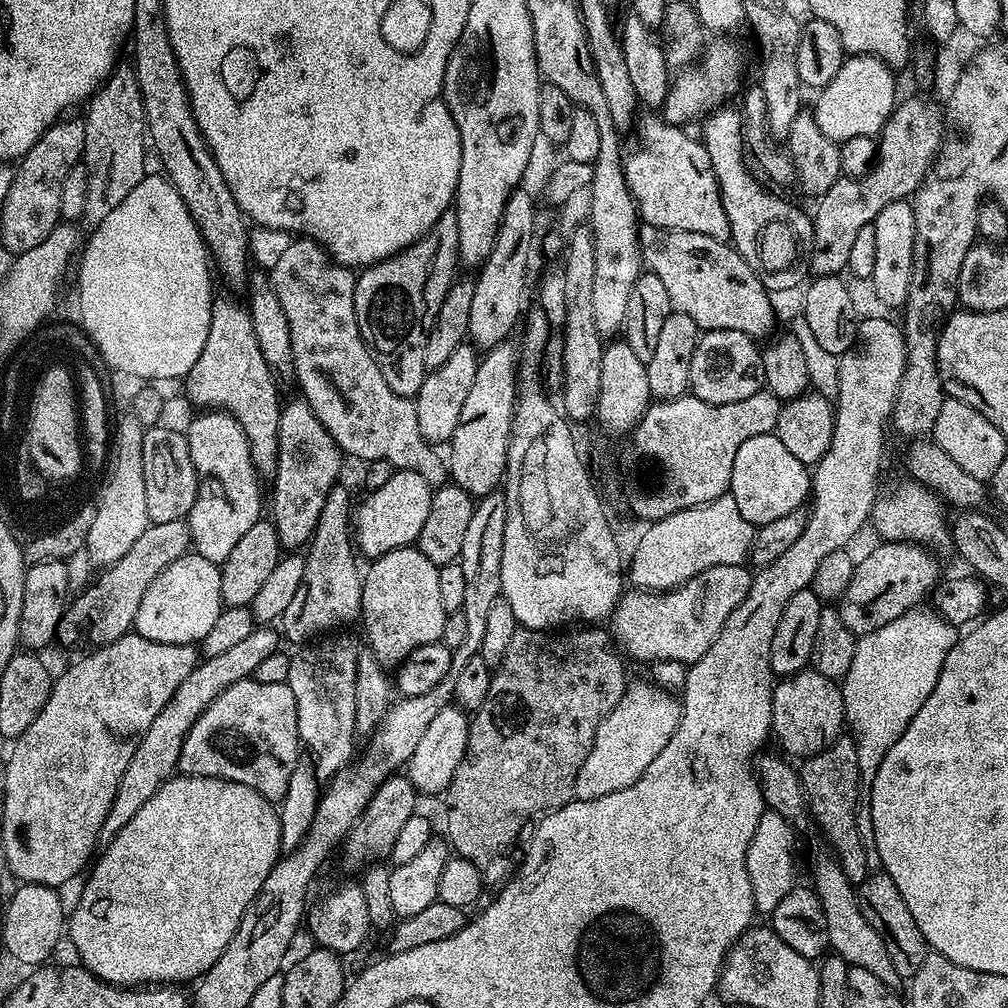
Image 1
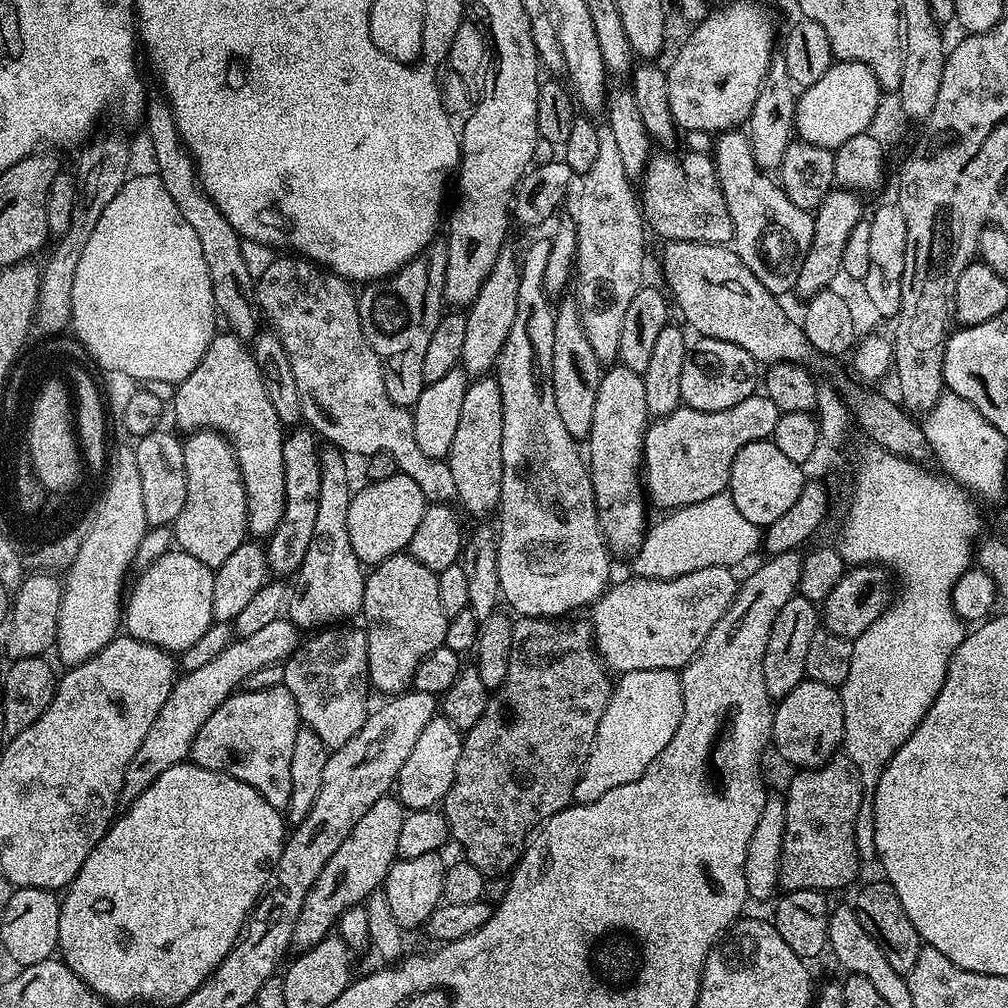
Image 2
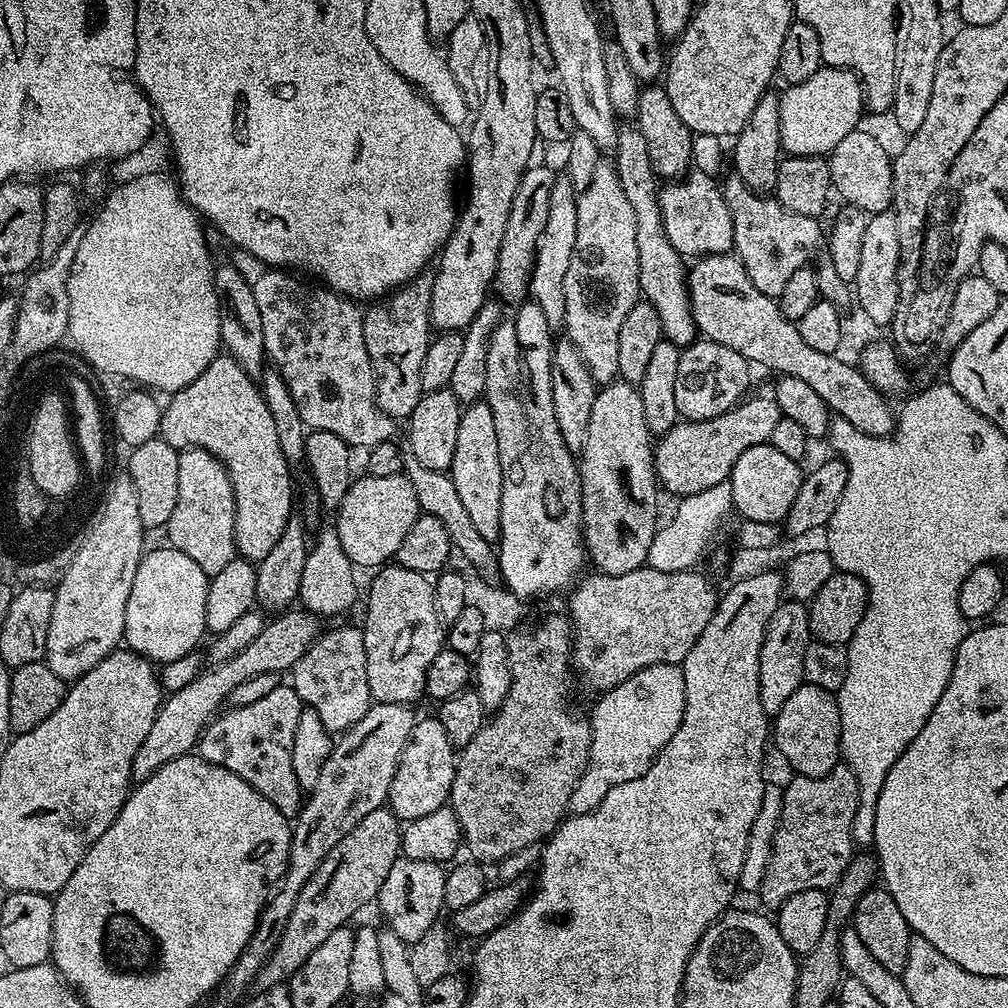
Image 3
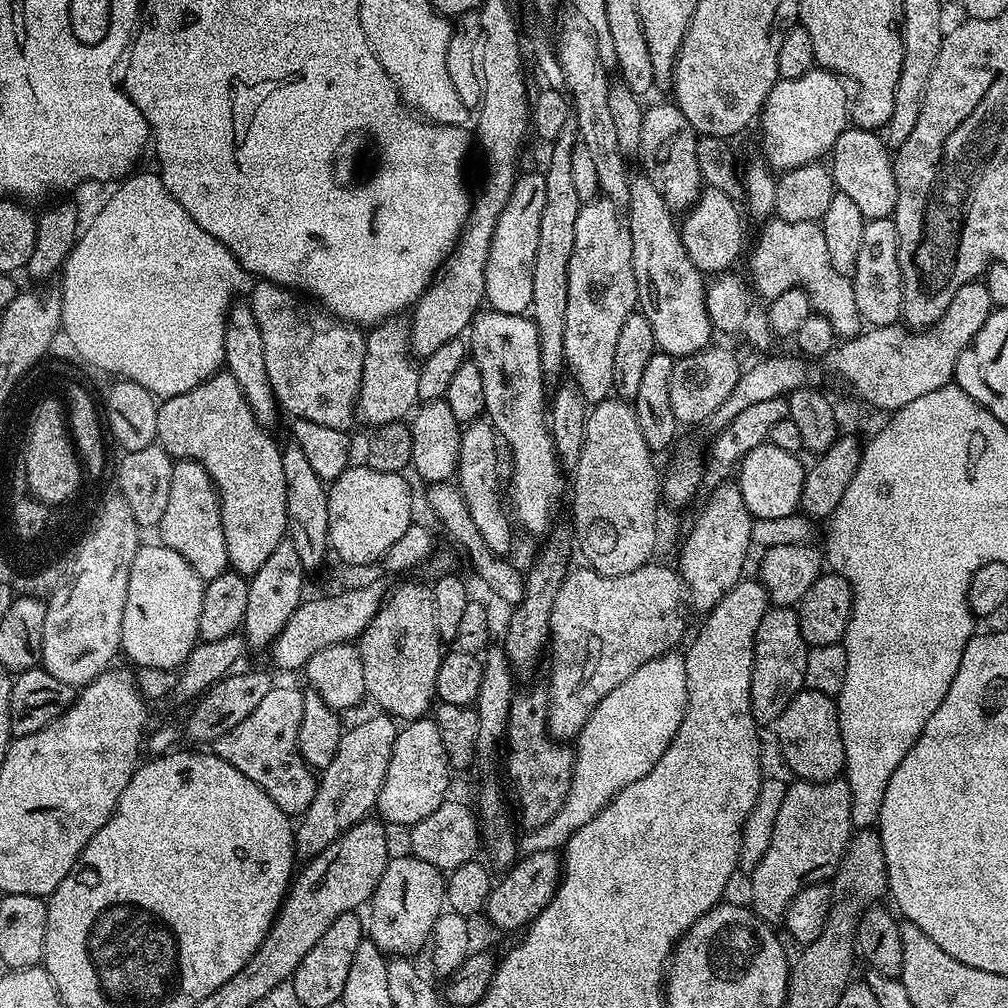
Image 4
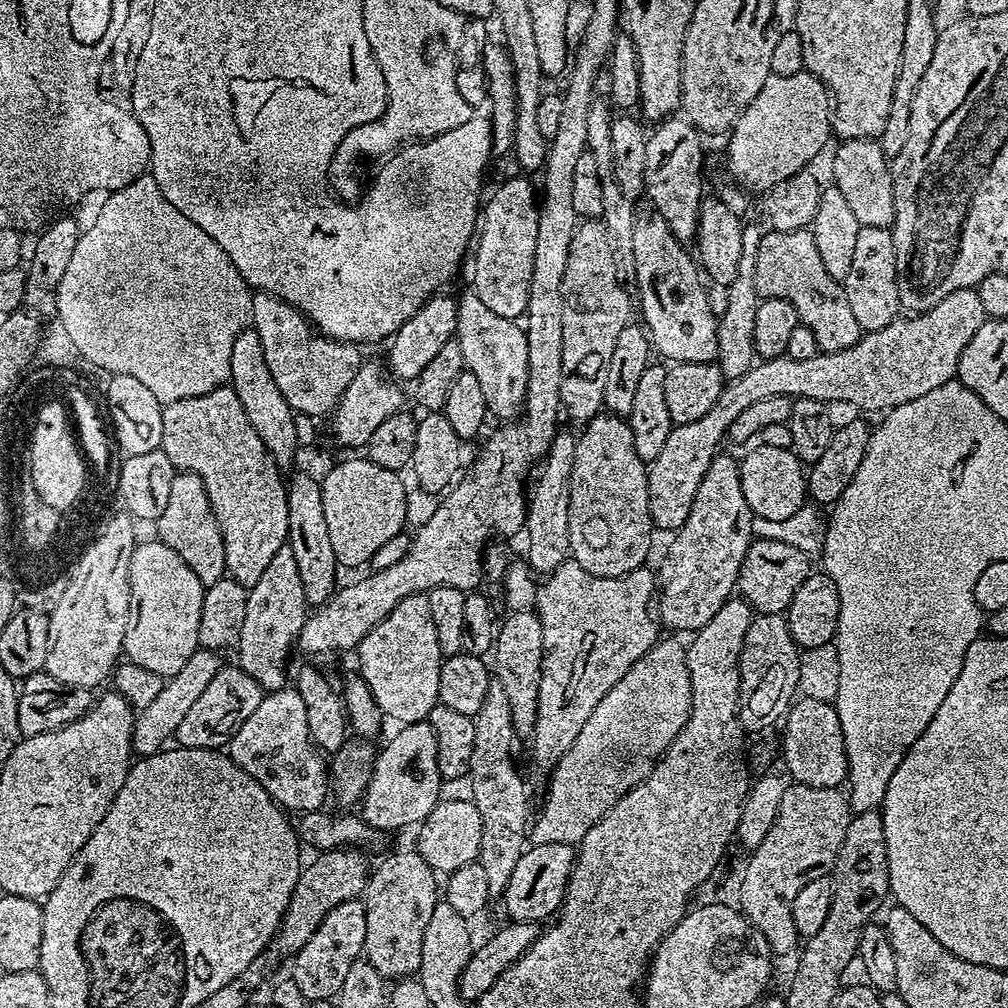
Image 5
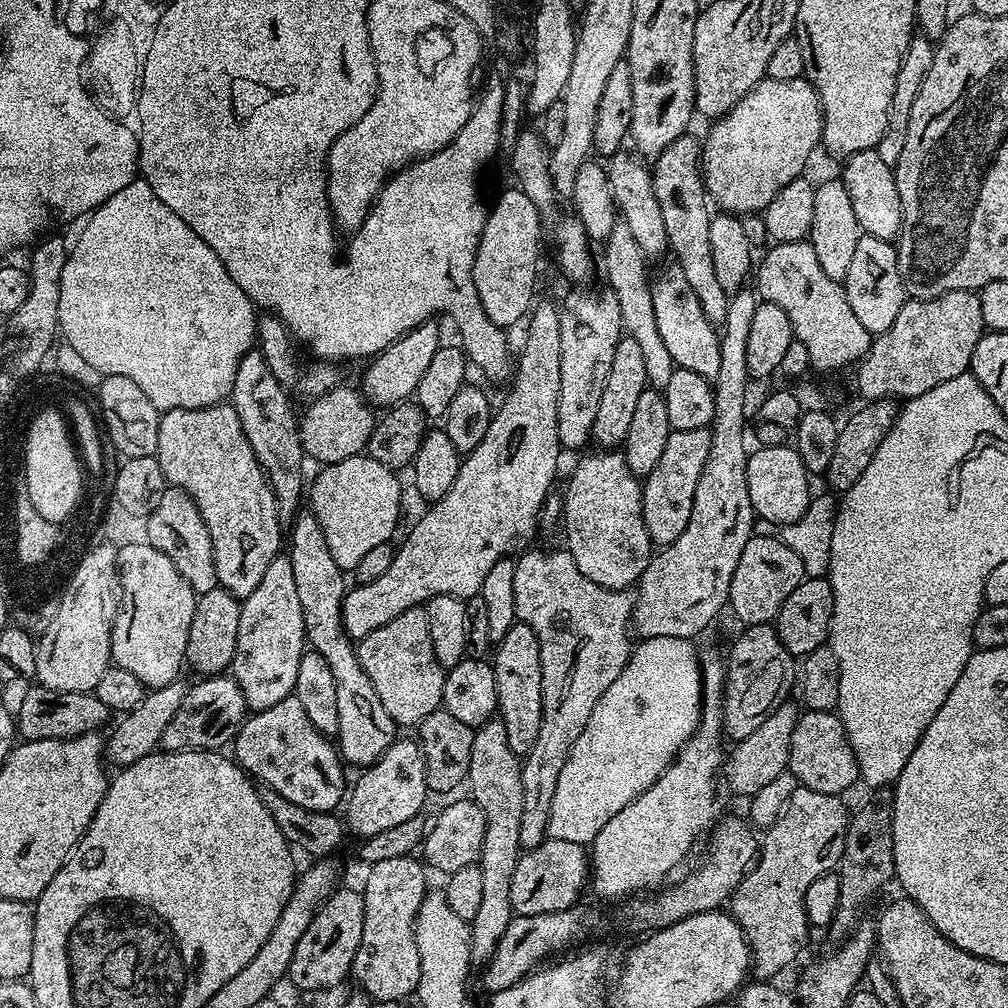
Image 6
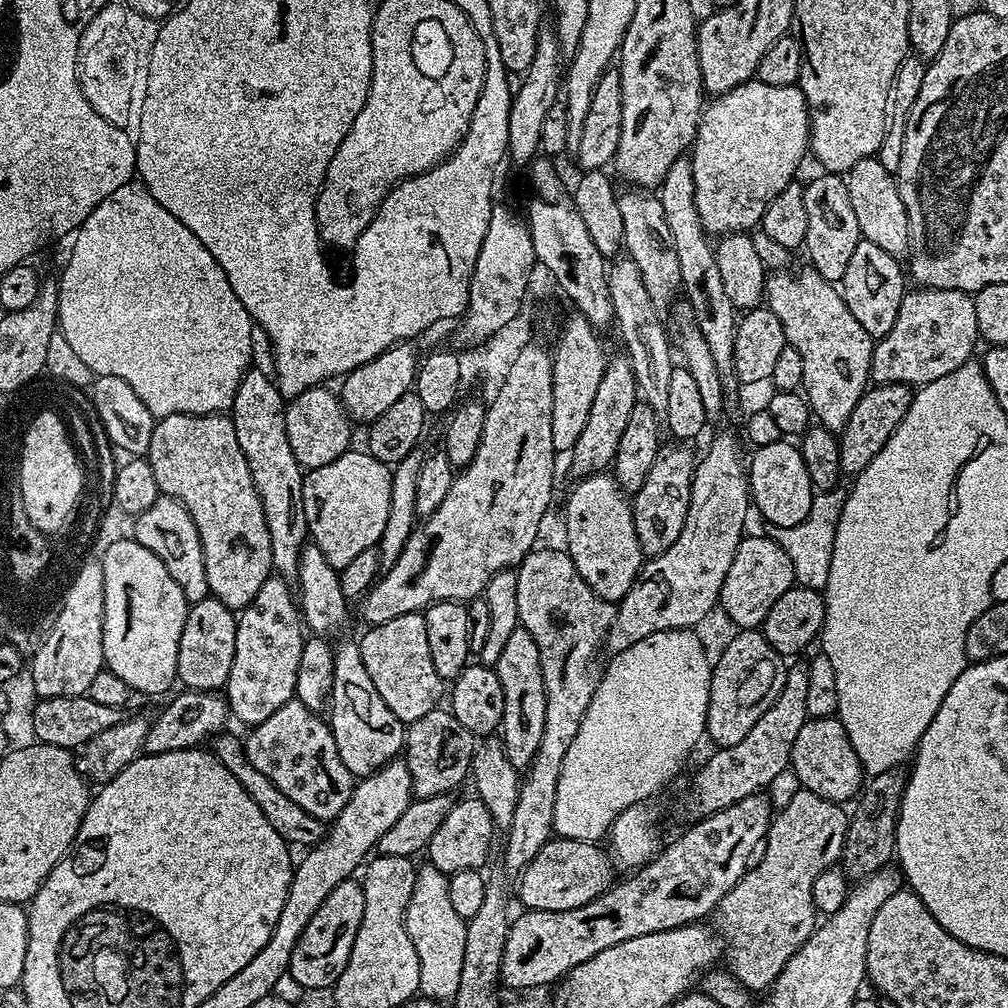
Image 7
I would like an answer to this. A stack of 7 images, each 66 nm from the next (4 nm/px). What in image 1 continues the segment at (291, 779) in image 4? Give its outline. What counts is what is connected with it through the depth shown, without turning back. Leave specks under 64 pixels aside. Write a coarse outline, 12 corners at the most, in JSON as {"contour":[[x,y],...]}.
{"contour":[[239,680],[190,726],[185,776],[279,802],[302,758],[294,690]]}

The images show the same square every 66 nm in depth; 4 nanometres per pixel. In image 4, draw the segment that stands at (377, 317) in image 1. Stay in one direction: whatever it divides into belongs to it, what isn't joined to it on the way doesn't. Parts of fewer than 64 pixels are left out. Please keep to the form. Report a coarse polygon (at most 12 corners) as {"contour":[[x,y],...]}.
{"contour":[[409,321],[367,333],[356,412],[371,426],[421,403]]}

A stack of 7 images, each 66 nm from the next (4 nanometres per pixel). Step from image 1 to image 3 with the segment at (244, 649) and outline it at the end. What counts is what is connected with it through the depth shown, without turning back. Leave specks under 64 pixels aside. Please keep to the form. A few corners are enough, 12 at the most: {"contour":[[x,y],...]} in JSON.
{"contour":[[284,610],[161,703],[132,778],[189,755],[246,678],[287,673],[317,617]]}

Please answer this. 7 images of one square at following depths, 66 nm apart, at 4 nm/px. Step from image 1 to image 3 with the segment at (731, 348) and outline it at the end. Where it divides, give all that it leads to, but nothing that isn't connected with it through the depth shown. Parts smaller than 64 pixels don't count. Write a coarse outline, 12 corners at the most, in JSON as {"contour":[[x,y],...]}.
{"contour":[[700,338],[674,374],[684,420],[709,420],[745,399],[750,363]]}

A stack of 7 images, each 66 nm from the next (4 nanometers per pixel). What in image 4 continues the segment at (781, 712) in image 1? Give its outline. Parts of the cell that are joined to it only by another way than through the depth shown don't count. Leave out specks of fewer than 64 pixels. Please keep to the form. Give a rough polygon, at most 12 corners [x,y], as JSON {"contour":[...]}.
{"contour":[[801,690],[775,722],[793,777],[843,773],[833,697]]}

